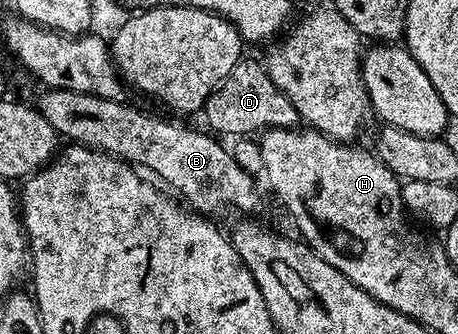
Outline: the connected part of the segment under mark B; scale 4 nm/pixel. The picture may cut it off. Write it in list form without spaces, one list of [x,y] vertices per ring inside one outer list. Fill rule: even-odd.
[[[51,88],[43,92],[38,109],[61,139],[68,138],[64,140],[89,146],[91,150],[104,150],[145,171],[153,170],[155,177],[161,183],[164,181],[165,187],[173,186],[197,215],[216,216],[212,214],[219,210],[241,210],[244,213],[241,215],[248,216],[259,204],[255,180],[236,163],[235,156],[222,143],[215,142],[220,140],[211,133],[155,118],[136,106],[123,106],[125,103],[115,98]]]

